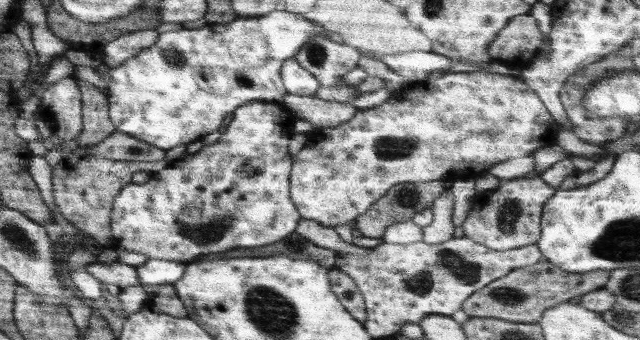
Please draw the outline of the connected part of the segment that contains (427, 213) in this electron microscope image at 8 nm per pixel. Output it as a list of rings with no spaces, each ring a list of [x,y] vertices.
[[[441,193],[431,208],[415,213],[412,221],[422,227],[422,241],[429,245],[439,245],[454,238],[456,228],[451,220],[453,215],[453,193]]]

